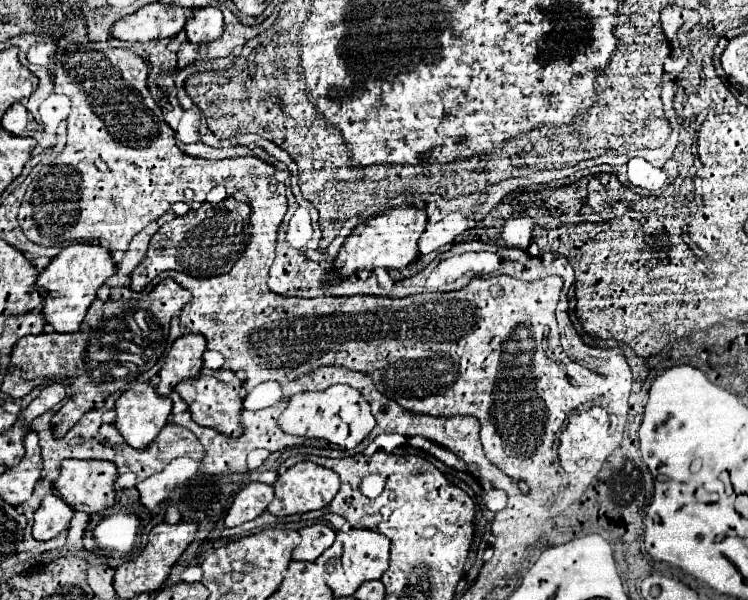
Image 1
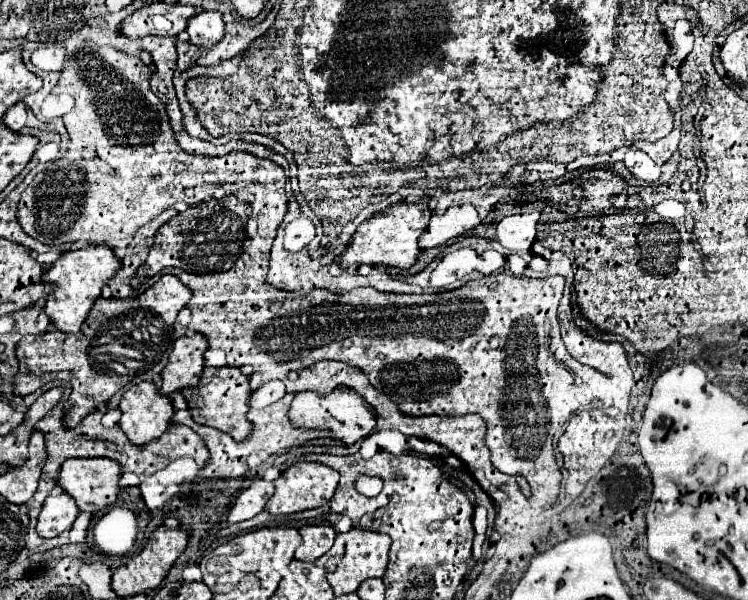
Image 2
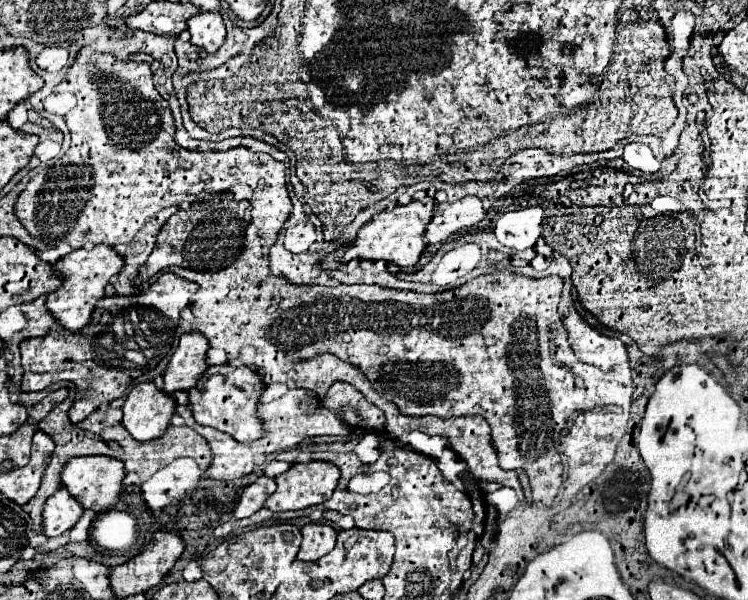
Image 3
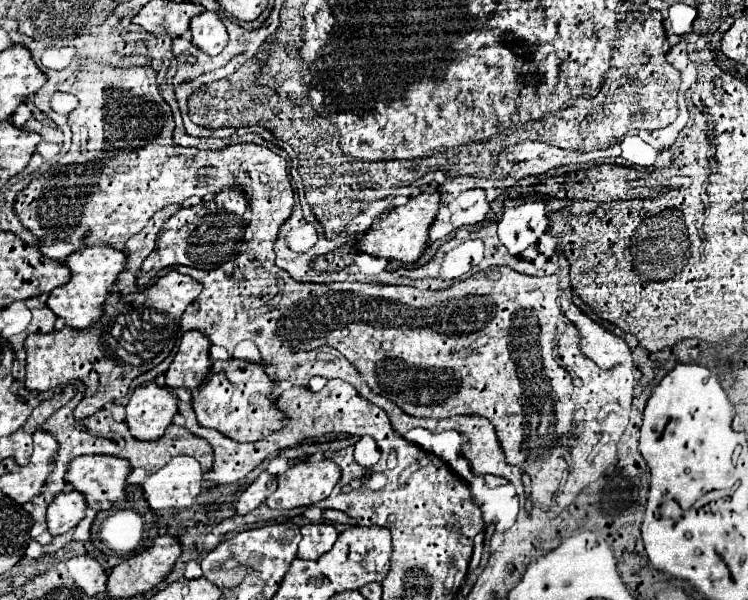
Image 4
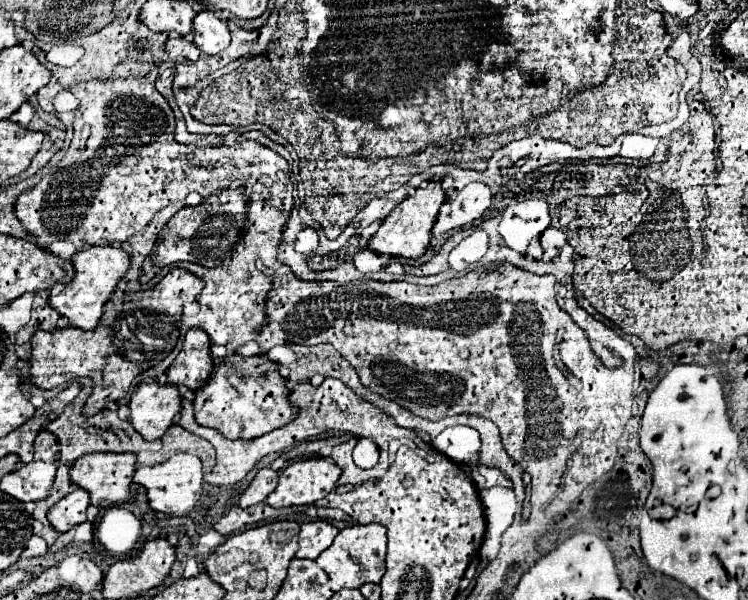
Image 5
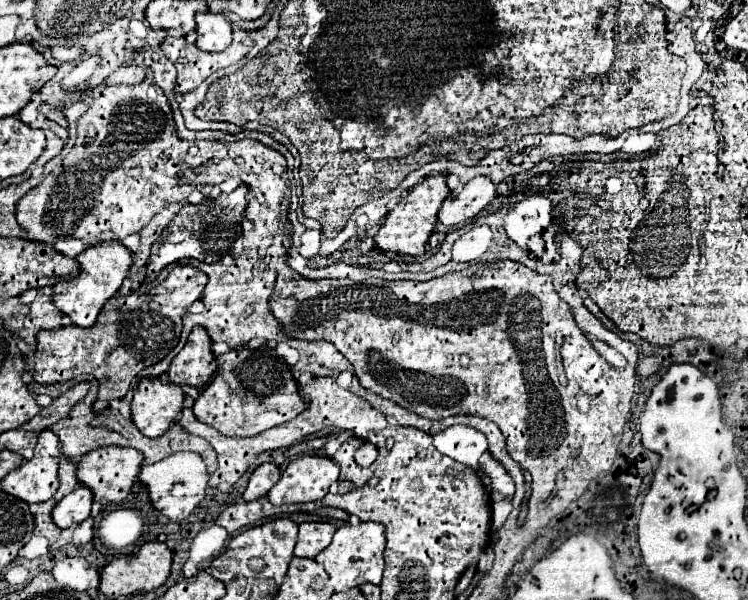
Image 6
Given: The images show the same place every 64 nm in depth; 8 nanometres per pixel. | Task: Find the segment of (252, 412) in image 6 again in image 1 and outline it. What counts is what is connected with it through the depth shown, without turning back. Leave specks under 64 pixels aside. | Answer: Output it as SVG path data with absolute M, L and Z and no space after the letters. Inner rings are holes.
M202 368L202 374L196 380L186 380L184 384L178 384L176 392L186 400L188 410L192 414L192 420L200 426L214 428L222 434L228 434L230 438L242 436L244 428L240 422L242 414L242 386L244 382L232 372L232 370L210 370Z

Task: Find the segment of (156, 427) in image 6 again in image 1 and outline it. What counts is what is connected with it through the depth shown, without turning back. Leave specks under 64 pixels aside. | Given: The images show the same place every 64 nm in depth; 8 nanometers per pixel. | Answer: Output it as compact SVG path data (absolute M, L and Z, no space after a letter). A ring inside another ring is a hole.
M148 382L144 384L134 384L130 390L126 390L118 402L116 402L116 412L118 418L114 422L114 426L120 430L120 434L126 438L126 442L132 448L144 448L148 446L158 434L160 430L166 426L168 416L172 414L172 400L164 398L156 392L156 388Z

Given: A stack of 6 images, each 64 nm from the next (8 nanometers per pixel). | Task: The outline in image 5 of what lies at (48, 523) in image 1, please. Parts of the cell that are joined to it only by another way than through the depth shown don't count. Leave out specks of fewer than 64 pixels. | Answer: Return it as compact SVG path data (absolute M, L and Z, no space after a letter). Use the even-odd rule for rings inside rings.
M76 488L48 510L48 520L58 532L66 532L72 526L86 520L86 508L90 506L90 494L84 488Z

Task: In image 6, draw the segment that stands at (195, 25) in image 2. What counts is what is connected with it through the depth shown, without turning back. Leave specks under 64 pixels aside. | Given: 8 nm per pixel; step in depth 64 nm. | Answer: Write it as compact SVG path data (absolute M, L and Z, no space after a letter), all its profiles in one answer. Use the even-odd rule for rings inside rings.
M200 14L196 16L196 32L198 40L196 46L204 52L220 52L226 50L232 42L232 26L222 14Z

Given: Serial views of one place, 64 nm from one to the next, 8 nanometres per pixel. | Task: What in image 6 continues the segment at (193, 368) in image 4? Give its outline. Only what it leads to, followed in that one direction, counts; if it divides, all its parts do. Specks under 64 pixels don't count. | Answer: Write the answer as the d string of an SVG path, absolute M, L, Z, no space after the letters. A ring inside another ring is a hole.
M196 326L186 346L174 356L168 376L174 384L190 384L196 388L204 388L212 376L216 374L216 356L212 352L212 340L202 326Z

